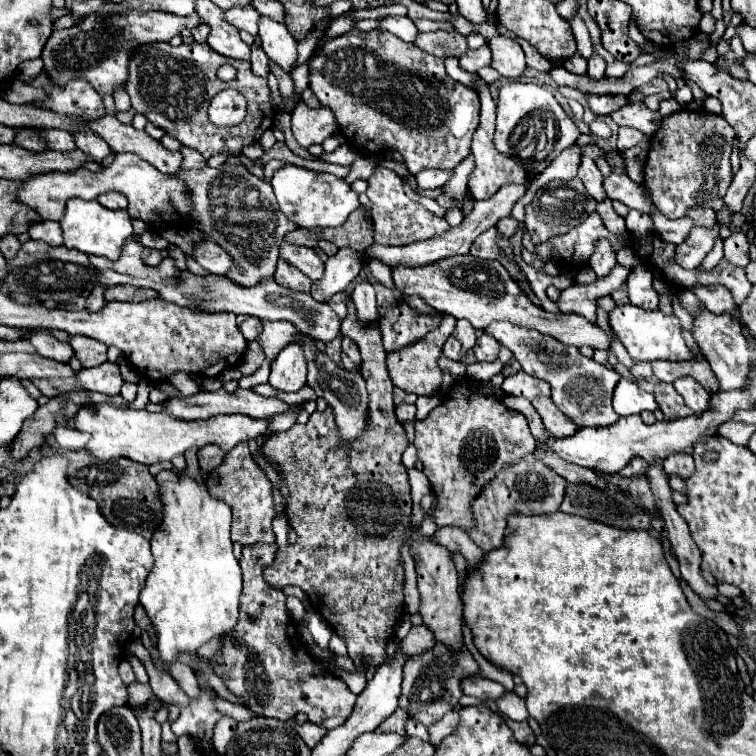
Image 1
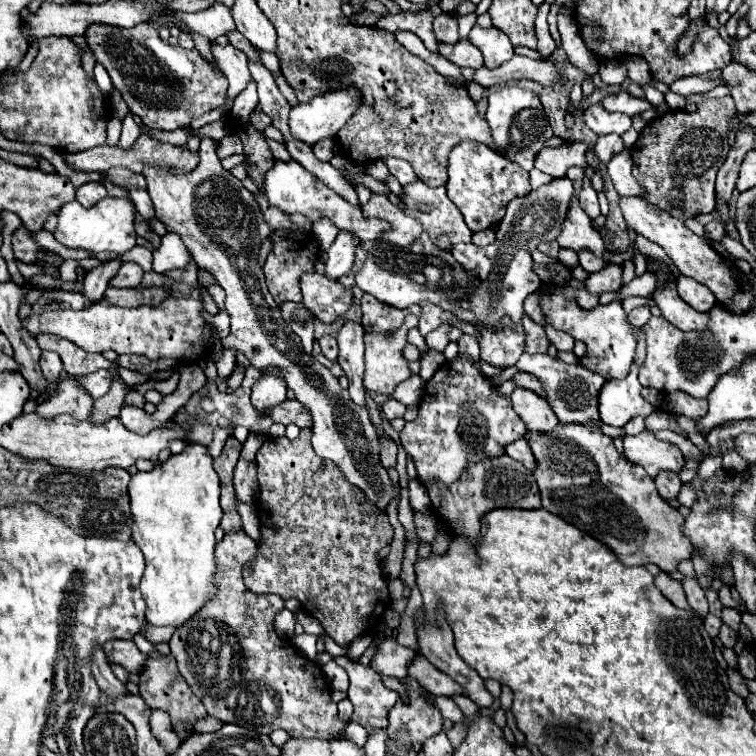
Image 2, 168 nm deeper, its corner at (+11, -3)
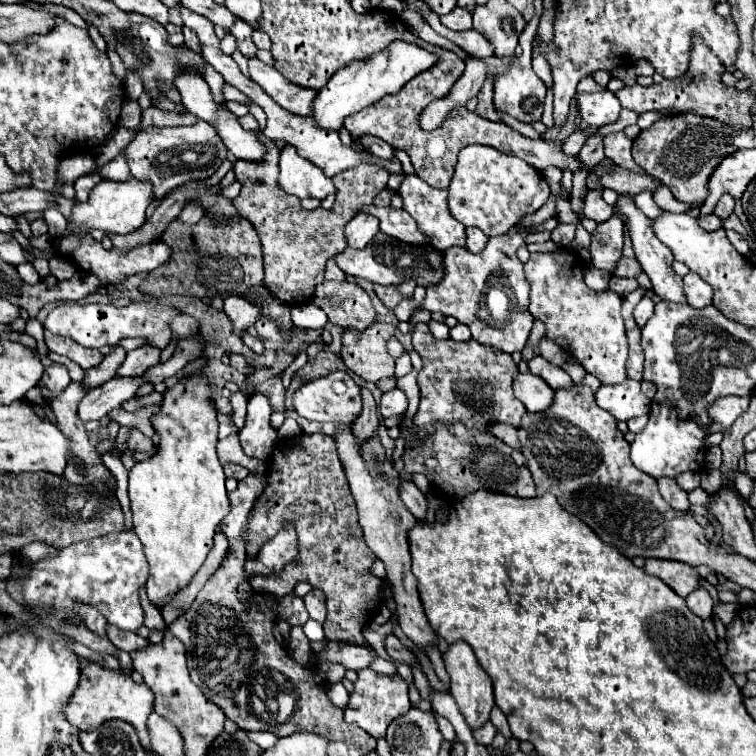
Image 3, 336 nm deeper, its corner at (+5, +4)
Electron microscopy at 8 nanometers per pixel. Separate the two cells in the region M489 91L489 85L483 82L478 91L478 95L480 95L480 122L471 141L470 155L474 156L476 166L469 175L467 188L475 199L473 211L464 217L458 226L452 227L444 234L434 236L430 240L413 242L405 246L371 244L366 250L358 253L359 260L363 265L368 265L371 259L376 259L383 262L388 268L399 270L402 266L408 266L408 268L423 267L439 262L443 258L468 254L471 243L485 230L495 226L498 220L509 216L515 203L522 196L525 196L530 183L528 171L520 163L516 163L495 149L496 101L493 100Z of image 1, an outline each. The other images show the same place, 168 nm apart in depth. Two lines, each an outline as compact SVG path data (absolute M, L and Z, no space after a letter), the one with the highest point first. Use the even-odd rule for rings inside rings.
M483 82L478 91L478 95L480 95L480 122L475 129L471 141L470 155L474 156L476 166L471 175L469 175L467 188L475 201L487 200L495 195L502 186L512 183L522 183L530 176L528 171L520 163L516 163L516 161L509 159L509 157L495 149L496 101L493 100L489 91L489 85Z
M527 178L522 183L506 184L499 188L499 191L495 195L491 196L487 200L475 201L473 211L464 217L458 226L450 228L444 234L440 236L434 236L430 240L423 240L413 242L412 244L406 244L405 246L388 246L383 244L371 244L366 250L359 252L359 260L363 265L368 265L371 259L380 260L388 268L395 268L399 270L402 266L408 266L408 268L417 268L439 262L443 258L465 255L470 253L471 243L477 239L485 230L495 226L498 220L509 216L515 203L519 201L522 196L525 196L527 188L529 188L530 178Z

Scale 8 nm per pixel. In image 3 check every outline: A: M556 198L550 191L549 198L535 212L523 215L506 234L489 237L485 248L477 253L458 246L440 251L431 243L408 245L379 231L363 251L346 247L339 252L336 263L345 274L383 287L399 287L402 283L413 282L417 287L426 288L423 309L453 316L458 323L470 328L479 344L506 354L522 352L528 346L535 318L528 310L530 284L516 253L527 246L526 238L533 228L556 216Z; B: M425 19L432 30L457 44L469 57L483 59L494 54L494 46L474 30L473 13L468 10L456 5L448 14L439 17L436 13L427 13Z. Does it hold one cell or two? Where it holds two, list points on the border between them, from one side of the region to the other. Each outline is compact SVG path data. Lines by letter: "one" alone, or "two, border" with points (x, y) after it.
A: two, border (443, 251), (443, 276), (438, 283), (425, 287)
B: two, border (440, 17), (439, 21), (443, 25), (456, 31), (473, 27)

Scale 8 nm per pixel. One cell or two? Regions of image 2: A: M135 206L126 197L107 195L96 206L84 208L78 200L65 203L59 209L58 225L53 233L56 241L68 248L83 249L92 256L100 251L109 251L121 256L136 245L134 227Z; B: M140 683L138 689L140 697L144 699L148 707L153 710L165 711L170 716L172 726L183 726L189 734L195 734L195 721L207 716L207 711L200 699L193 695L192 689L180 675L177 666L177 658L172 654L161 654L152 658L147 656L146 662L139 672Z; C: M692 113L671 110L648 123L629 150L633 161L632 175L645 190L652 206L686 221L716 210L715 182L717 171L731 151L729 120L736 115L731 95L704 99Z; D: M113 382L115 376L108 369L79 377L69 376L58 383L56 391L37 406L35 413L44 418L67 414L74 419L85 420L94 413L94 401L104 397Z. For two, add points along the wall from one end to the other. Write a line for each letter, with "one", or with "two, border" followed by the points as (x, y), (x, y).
A: one
B: one
C: one
D: two, border (75, 377), (79, 384), (95, 399)

